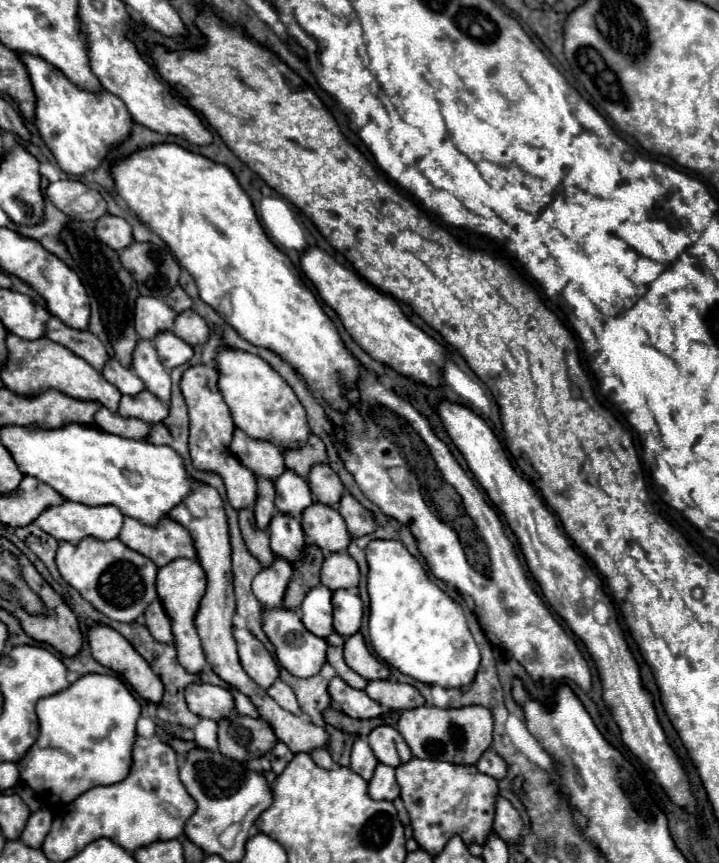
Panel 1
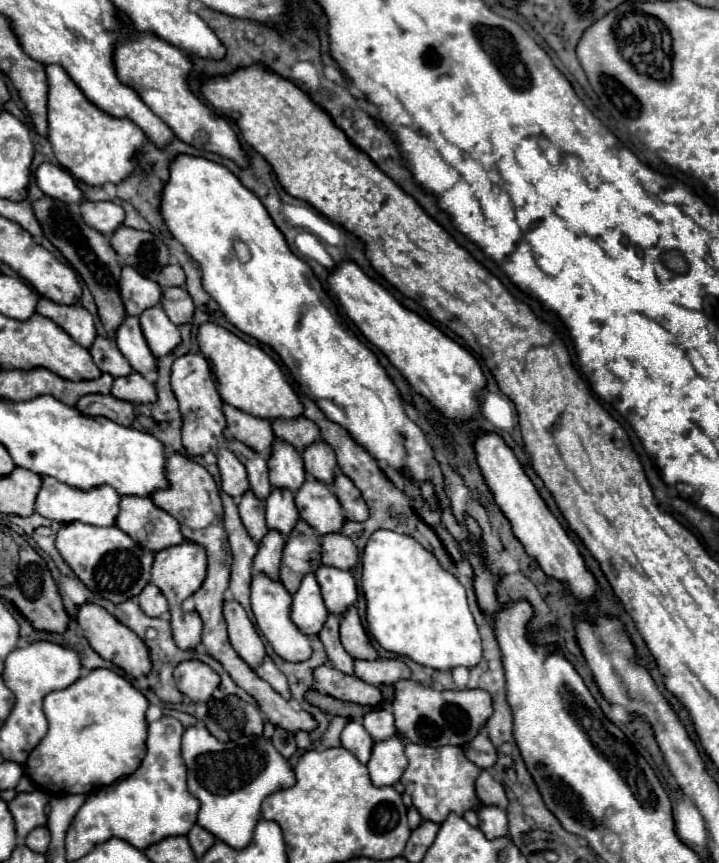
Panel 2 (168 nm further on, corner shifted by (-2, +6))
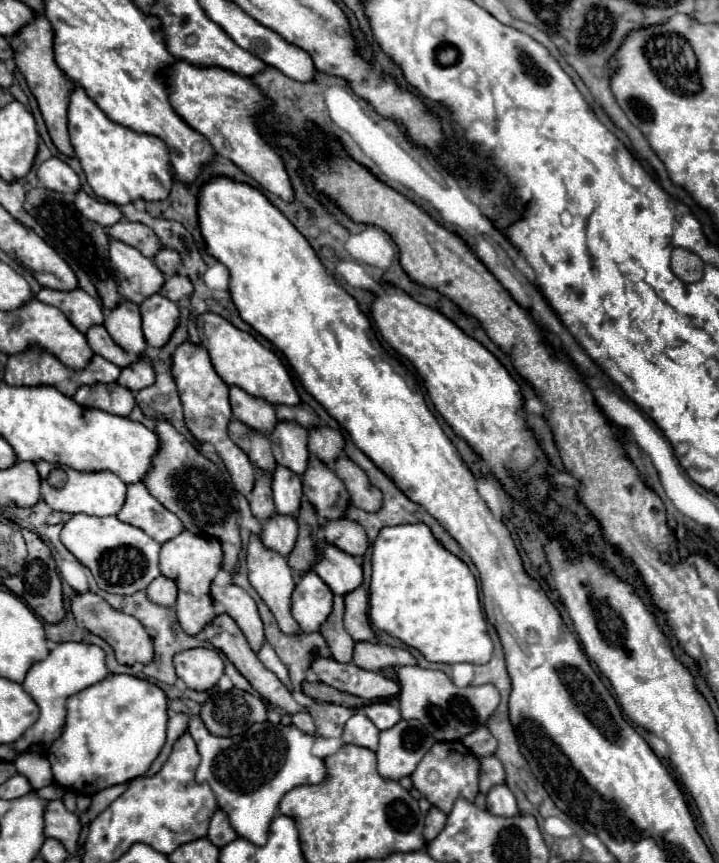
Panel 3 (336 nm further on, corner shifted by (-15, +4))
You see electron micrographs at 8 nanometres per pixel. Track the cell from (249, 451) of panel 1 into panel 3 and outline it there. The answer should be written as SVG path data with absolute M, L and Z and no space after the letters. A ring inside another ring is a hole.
M229 387L229 401L233 417L253 427L255 431L271 433L277 425L275 407L265 399L255 399L253 395L247 395L247 391L243 391L241 387Z

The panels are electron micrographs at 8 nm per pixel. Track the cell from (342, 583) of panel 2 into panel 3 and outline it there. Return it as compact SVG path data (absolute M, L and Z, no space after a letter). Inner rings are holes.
M319 541L319 551L323 551L323 555L319 563L315 563L313 571L335 595L345 595L363 583L361 561L357 557L339 551L339 547L331 547L327 541Z

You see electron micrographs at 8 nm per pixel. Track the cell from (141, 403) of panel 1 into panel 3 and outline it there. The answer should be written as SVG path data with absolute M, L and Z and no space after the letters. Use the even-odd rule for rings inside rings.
M141 355L131 365L123 367L117 383L131 389L131 391L139 391L139 389L155 383L155 373L153 373L153 367L151 367L149 359L145 355Z

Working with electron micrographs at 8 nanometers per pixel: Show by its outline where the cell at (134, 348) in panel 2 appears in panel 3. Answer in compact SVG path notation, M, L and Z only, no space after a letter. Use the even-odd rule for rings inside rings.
M121 299L105 317L103 327L107 329L111 339L131 355L131 359L137 359L145 353L147 345L141 331L139 305Z

